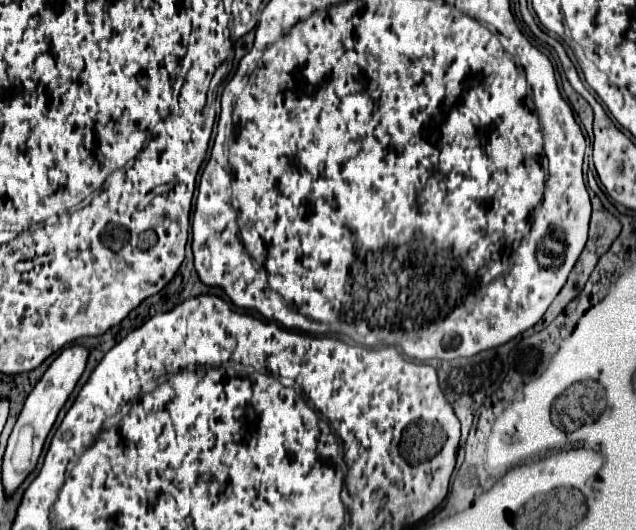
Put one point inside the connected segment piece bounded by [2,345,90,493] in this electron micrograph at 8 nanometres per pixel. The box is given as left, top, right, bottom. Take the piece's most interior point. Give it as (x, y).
(41, 408)

